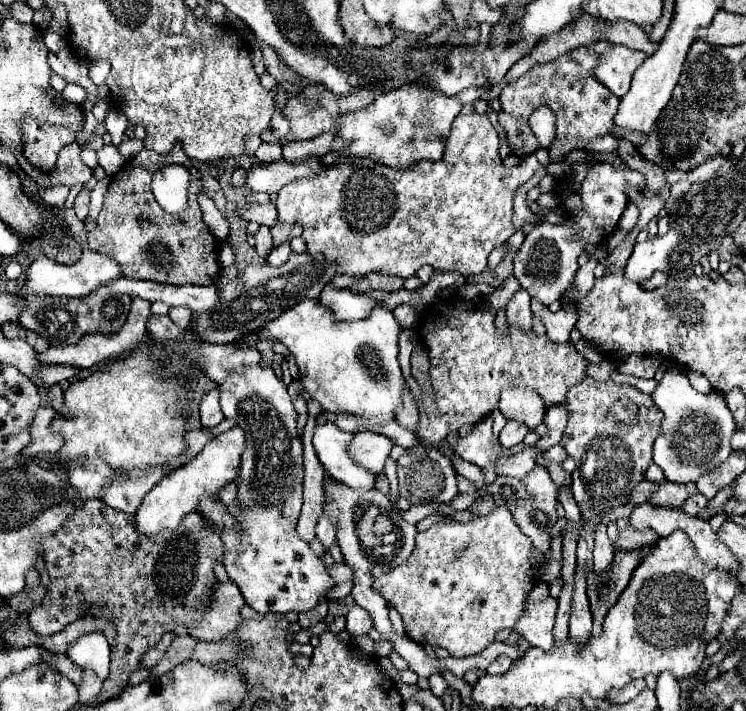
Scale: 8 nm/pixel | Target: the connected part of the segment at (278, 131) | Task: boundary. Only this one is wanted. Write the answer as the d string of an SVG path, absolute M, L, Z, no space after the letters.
M276 104L276 112L274 112L274 116L272 116L272 124L270 124L270 128L266 128L266 130L260 134L260 138L262 138L264 142L274 144L274 142L284 140L284 138L288 136L288 132L290 132L290 122L288 122L288 118L282 114L282 110L280 110L278 104Z

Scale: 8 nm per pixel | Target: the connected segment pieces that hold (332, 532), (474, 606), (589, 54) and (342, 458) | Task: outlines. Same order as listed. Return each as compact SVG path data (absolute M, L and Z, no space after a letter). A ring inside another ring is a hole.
M322 516L316 526L316 538L322 542L324 550L330 552L330 548L336 544L336 528L334 528L334 516Z
M496 508L492 514L480 516L480 518L470 520L470 522L448 522L448 524L438 522L438 524L430 526L428 530L418 532L418 534L416 534L416 546L414 546L414 550L412 550L408 562L400 564L400 566L388 570L386 574L382 574L380 578L376 578L376 580L374 580L374 590L378 590L378 592L386 598L386 602L390 602L390 604L398 610L398 614L402 616L406 634L408 634L414 642L418 642L418 644L422 644L422 646L440 646L440 648L446 648L446 650L450 652L450 656L454 656L454 658L474 656L474 654L480 654L488 644L492 644L492 642L494 642L494 636L496 636L500 630L512 628L514 622L522 616L522 604L524 604L524 598L526 598L528 590L540 582L540 568L536 568L536 566L530 562L530 554L532 554L532 542L530 542L530 538L518 528L518 524L514 522L510 510L506 510L506 508Z
M586 46L578 50L570 50L570 54L558 56L554 62L532 66L522 78L510 82L502 94L500 104L502 110L514 114L518 120L528 122L530 114L546 104L552 108L556 116L556 140L594 140L610 132L614 122L614 114L618 110L620 98L610 94L606 86L602 86L594 78L594 66L598 64L598 54ZM604 118L604 120L602 120Z
M334 422L316 426L314 430L314 448L326 468L326 472L338 482L356 488L356 490L374 490L378 474L358 466L348 456L348 446L354 434L340 430Z

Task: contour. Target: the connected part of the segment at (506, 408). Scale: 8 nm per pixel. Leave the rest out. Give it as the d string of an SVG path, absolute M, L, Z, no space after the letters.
M524 386L504 388L498 408L504 414L504 418L518 420L528 428L536 428L538 424L542 424L546 414L546 404L542 402L542 396Z

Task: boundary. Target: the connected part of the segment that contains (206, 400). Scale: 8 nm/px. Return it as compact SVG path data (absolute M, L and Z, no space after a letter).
M217 387L202 398L202 402L200 402L200 422L202 422L202 426L214 428L224 420L224 414L220 410L219 397L220 391Z

